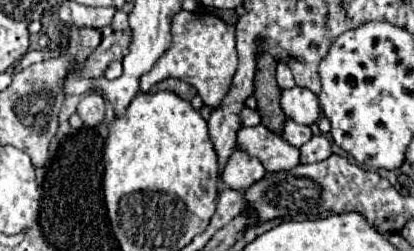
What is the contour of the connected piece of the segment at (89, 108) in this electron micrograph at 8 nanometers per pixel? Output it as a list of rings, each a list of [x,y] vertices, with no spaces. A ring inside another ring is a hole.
[[[89,93],[81,99],[77,107],[77,115],[83,119],[85,125],[89,127],[99,127],[101,121],[105,119],[105,101],[99,93]]]

